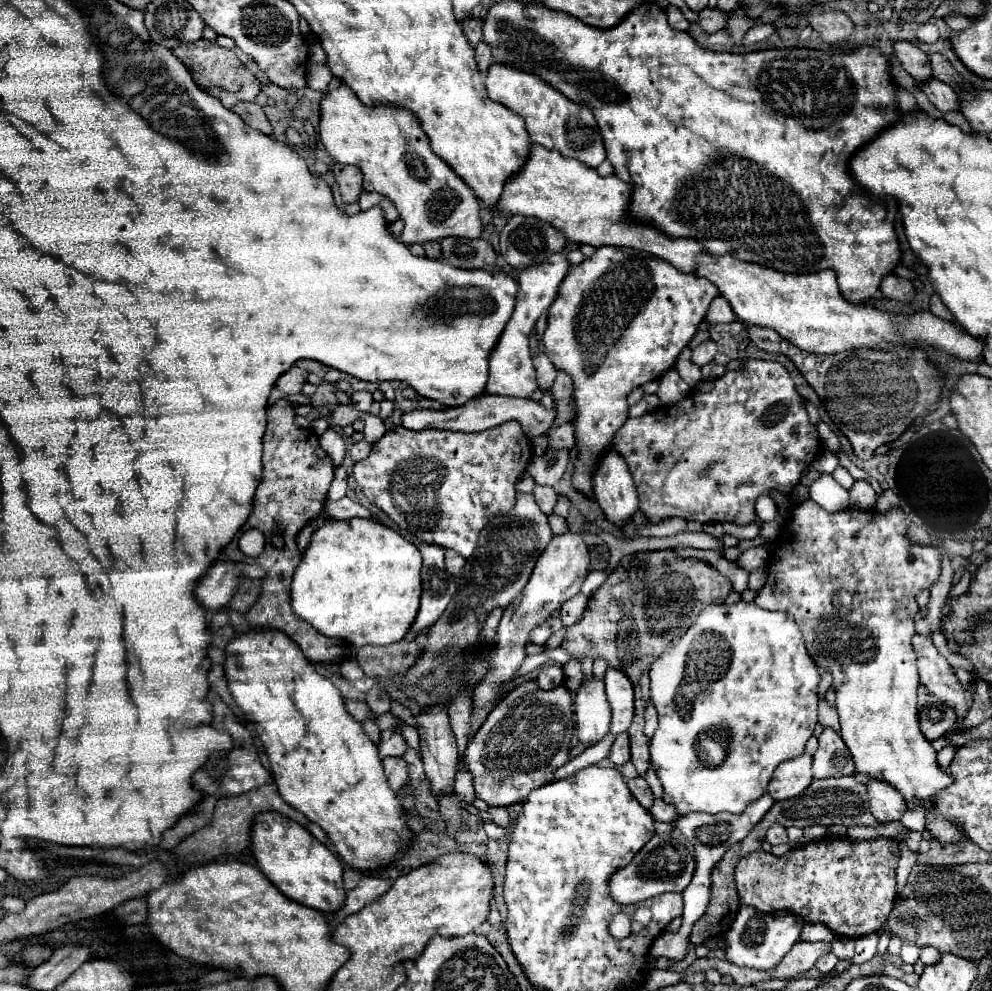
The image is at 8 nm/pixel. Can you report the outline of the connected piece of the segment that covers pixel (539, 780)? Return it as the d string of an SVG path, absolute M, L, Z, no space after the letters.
M524 681L490 711L488 719L480 727L480 731L470 739L466 749L466 765L470 767L476 797L484 799L494 807L508 807L512 803L524 801L530 791L552 781L552 775L558 767L568 763L570 759L570 739L574 733L572 721L572 697L566 685L544 691L536 685L536 681Z

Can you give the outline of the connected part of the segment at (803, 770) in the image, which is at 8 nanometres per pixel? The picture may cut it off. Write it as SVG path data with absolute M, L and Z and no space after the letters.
M804 753L800 757L794 757L792 761L782 761L772 775L772 781L768 785L768 795L776 801L792 799L800 795L812 781L812 755Z

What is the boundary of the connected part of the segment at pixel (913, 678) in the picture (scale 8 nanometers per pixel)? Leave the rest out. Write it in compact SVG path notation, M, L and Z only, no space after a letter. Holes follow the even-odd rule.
M806 499L804 503L799 503L792 510L793 517L790 521L790 527L784 525L784 531L780 535L780 541L776 543L776 549L774 549L774 559L770 561L768 565L768 581L766 585L760 589L758 597L754 599L756 605L760 605L762 609L768 609L768 611L784 611L784 613L790 613L796 621L796 625L800 627L802 631L802 637L806 641L806 649L808 649L808 655L814 659L814 663L824 669L824 671L830 671L832 677L834 677L834 691L836 691L836 709L838 709L838 715L840 715L840 735L846 743L846 747L850 749L850 755L852 755L852 761L854 761L854 767L860 775L864 777L870 777L870 779L878 779L878 781L884 781L888 785L892 785L894 789L898 789L902 793L902 797L906 799L906 805L910 809L914 809L914 799L920 799L924 811L926 811L926 831L930 833L930 837L934 841L940 841L940 843L960 843L966 839L962 827L952 821L952 819L946 819L944 815L936 813L936 805L934 805L934 799L938 795L938 791L946 789L948 785L952 785L954 777L952 773L940 769L938 761L936 761L936 749L934 745L924 737L924 733L920 731L920 725L918 725L918 699L916 699L916 691L918 691L918 671L916 671L916 653L912 649L912 635L914 635L914 615L918 611L918 603L914 599L914 595L922 589L930 589L932 583L938 579L940 575L940 553L936 547L932 545L914 545L908 541L906 537L906 527L910 523L910 517L900 511L900 509L892 509L884 515L876 513L876 511L858 511L858 509L846 509L846 511L838 511L838 513L828 513L824 511L818 503L814 503L812 499ZM832 597L840 597L842 601L842 607L836 609L832 605Z

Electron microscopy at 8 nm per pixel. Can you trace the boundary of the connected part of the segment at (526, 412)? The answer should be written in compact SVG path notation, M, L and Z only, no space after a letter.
M482 395L476 399L470 399L466 405L450 407L444 411L408 411L402 415L402 427L406 429L448 429L448 431L462 431L462 433L474 433L484 431L490 427L496 427L504 421L520 421L524 433L528 439L534 439L538 435L546 435L548 429L554 425L556 409L544 409L540 403L532 399L516 399L516 397L504 397L504 395Z

